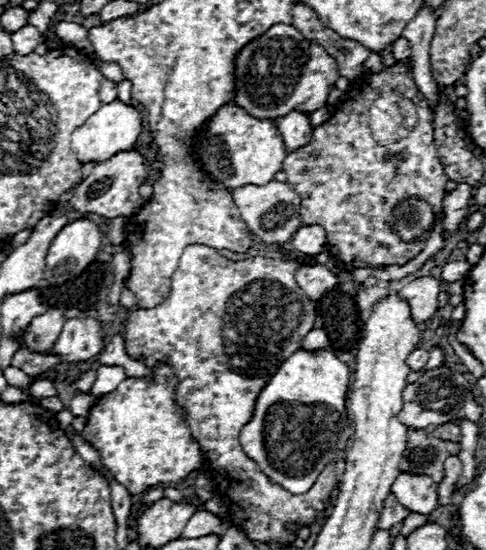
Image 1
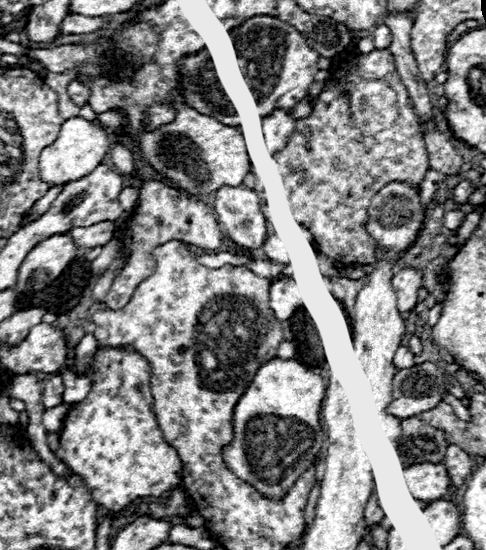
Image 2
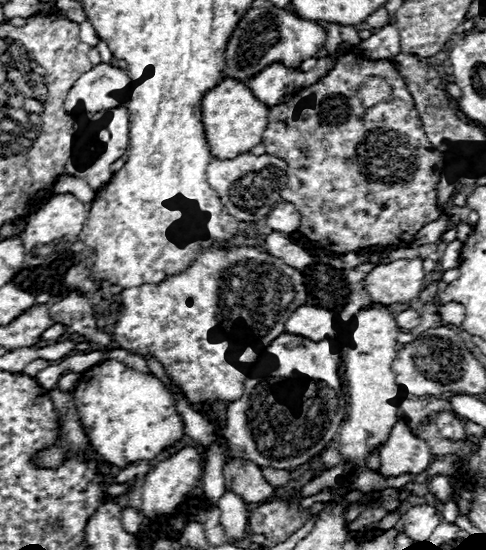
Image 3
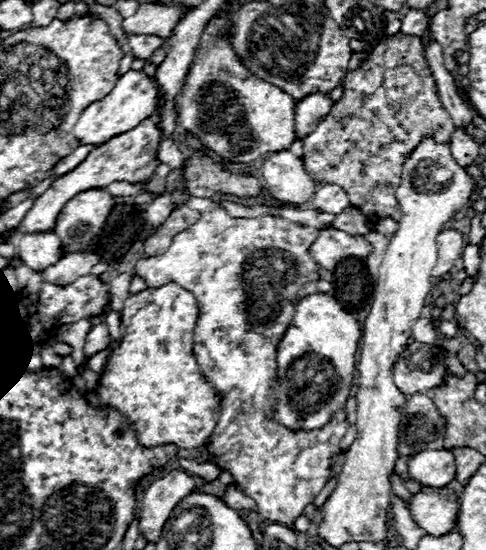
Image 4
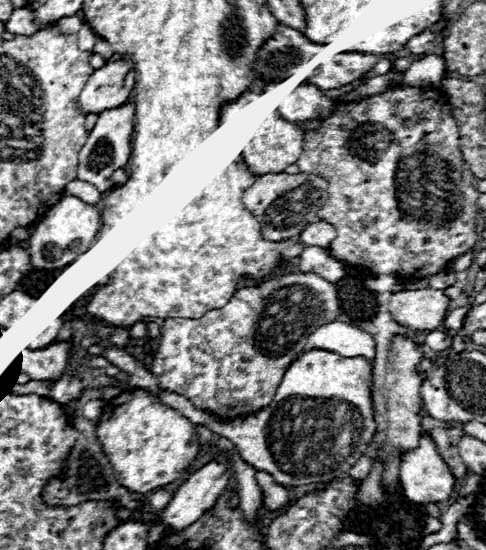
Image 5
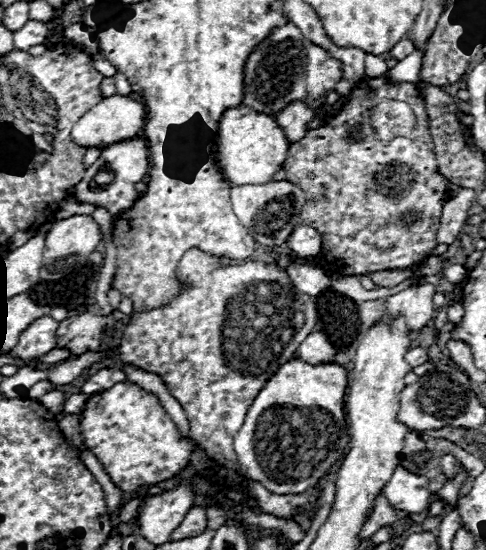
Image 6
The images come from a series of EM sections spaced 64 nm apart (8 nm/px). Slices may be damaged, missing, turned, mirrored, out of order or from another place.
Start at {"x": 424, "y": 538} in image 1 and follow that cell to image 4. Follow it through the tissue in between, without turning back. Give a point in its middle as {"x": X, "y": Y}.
{"x": 436, "y": 509}

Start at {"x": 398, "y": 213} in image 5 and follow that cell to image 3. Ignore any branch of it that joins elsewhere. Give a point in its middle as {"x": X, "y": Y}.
{"x": 366, "y": 177}

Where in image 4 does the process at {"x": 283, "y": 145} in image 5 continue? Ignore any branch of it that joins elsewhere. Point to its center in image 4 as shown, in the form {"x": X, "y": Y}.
{"x": 240, "y": 118}

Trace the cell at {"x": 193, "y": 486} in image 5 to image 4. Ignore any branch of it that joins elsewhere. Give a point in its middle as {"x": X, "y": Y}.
{"x": 158, "y": 501}

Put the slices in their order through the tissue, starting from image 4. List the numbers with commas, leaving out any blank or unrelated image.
4, 2, 1, 6, 3, 5

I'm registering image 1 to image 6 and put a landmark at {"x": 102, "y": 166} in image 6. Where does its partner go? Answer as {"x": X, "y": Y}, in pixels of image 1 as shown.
{"x": 103, "y": 167}

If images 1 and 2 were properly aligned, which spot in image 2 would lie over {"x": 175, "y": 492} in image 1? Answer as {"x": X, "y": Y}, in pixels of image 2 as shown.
{"x": 154, "y": 504}

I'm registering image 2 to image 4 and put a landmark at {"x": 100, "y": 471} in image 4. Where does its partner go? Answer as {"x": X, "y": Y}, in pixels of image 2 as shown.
{"x": 65, "y": 532}

